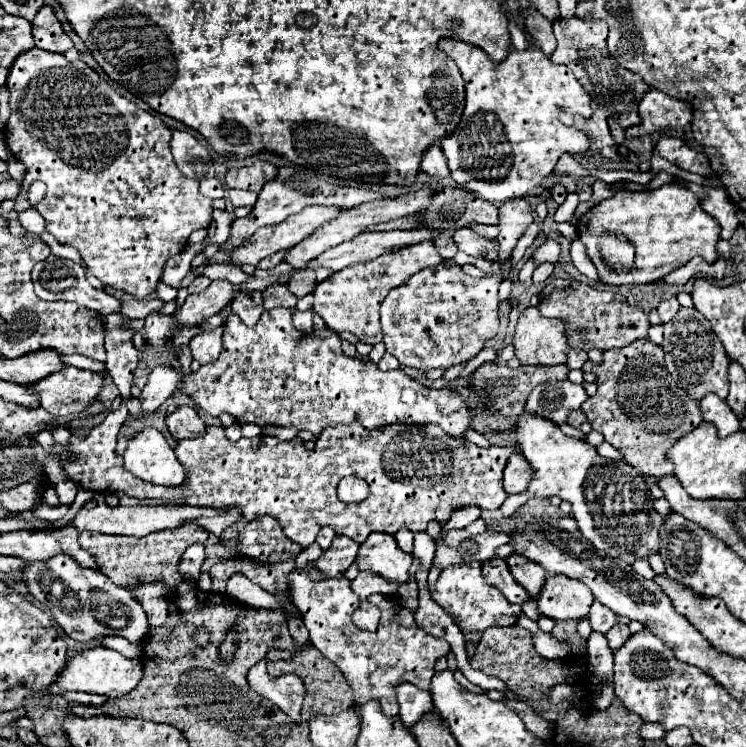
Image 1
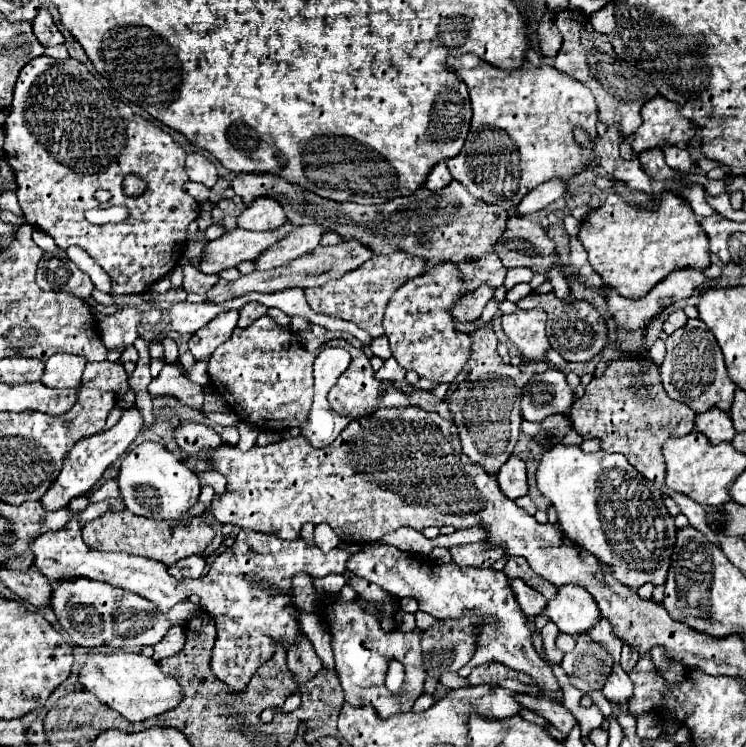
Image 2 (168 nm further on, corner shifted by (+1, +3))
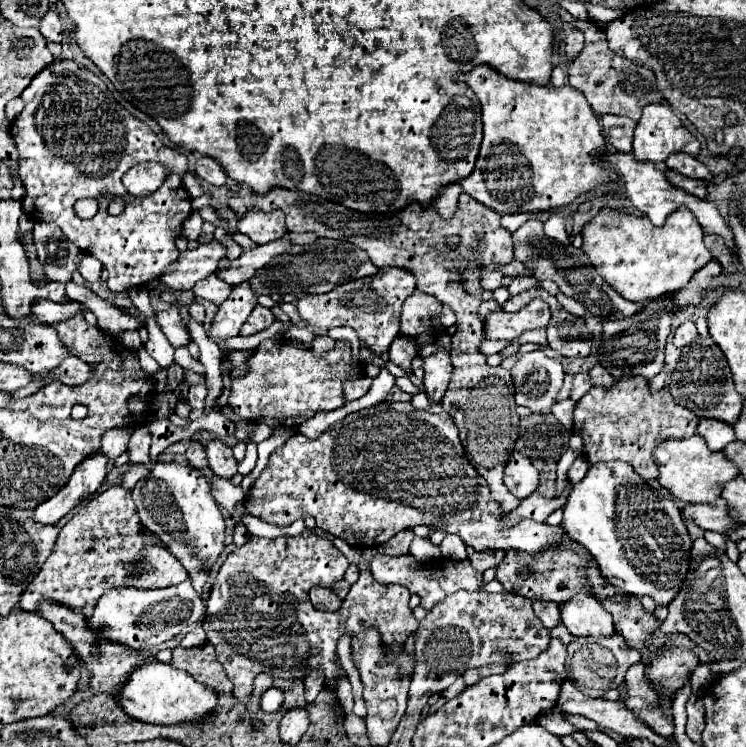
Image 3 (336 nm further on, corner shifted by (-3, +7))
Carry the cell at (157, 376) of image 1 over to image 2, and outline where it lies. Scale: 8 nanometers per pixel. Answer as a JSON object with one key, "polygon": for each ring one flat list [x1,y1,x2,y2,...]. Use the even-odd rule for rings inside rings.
{"polygon":[[132,406,132,408,124,410,122,418,110,430,104,430,104,432,94,434,94,436,86,436,86,438,78,440,78,444,74,444,74,448,70,448,70,454,66,454,66,460,62,464,62,472,58,474,54,484,50,484,50,488,42,496,42,506,48,510,66,508,70,498,74,498,78,494,86,494,88,490,92,490,96,486,96,482,102,478,104,470,118,456,122,456,128,450,128,446,134,442,134,438,142,430,142,424,144,424,144,420,142,420,138,406]]}

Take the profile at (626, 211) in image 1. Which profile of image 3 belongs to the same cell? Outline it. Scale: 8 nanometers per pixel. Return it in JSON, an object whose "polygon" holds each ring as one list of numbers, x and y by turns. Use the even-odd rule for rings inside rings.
{"polygon":[[686,208,666,218,666,224,656,228,646,216,628,216,614,210,600,210,582,230,582,250,598,274,626,300,648,302,684,288,690,278,712,260,702,238,702,226]]}

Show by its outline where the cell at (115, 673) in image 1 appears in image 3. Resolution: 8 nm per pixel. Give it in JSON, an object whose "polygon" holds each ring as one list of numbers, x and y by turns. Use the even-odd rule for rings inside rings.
{"polygon":[[150,662,136,672,132,672,130,680,126,682,122,694,120,694,122,710,146,724,196,724,206,720,216,710,218,704,218,692,214,688,208,688,200,682,196,682,188,672,172,668,164,662]]}

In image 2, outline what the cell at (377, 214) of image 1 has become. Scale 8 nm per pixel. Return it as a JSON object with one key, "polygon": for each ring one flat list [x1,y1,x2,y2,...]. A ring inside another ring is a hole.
{"polygon":[[318,224,298,226,294,228,294,232,290,232,290,236,282,238,278,244,262,252,262,256,258,256,256,260,256,266,258,270,272,270,290,264,298,256,312,252,320,244,322,236,324,236,324,228]]}

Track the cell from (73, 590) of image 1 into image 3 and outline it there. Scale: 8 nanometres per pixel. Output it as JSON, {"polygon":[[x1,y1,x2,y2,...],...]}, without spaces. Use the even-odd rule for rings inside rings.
{"polygon":[[190,580,164,590,138,590,138,588,112,588,98,600,94,616,88,626,96,636,126,644,128,648,144,650,164,644,174,636,184,633,184,627,200,623,205,614,205,603,192,588]]}

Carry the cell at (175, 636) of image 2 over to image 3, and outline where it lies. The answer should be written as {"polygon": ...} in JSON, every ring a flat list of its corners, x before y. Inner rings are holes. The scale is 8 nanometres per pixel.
{"polygon":[[196,626,196,630,188,632,188,634,182,638,180,646,182,646,182,648,192,648,192,646,202,646,204,642,206,642,206,632,204,632,202,626]]}

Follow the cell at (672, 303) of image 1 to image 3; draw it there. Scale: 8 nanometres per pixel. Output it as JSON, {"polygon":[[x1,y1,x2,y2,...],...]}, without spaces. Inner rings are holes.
{"polygon":[[686,322,686,324,682,324,682,326,676,330,672,342,674,342,676,348,684,348,686,344,692,344,696,338,698,338,696,326,694,326,692,322]]}

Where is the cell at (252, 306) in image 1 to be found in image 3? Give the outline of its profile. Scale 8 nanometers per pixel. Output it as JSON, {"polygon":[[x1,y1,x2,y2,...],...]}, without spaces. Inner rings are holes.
{"polygon":[[258,304,258,306,252,310,252,314,248,316,248,320,244,322,244,326,240,328,240,336,258,334,258,332,266,330,272,322,274,322,274,314,270,312,270,308,264,308,264,306]]}

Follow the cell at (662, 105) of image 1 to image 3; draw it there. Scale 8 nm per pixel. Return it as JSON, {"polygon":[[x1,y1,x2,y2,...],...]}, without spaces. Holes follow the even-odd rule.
{"polygon":[[668,104,646,106,644,114,636,126,636,132,634,132,634,142,632,142,634,160,638,160,638,162,664,162,674,152,698,156,700,154,700,140,682,126,680,118,670,110]]}

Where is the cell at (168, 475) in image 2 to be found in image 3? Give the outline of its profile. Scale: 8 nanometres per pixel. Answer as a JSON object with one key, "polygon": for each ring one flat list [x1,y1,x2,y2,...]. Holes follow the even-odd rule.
{"polygon":[[156,462,150,480,140,480,132,490,132,498,142,526,160,536,168,550,182,562,194,590,200,594,212,566,224,550,224,518,202,472,184,464]]}

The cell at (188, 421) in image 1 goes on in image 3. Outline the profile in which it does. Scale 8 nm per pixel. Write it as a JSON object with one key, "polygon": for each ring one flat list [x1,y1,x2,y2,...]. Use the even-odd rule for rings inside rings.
{"polygon":[[220,440,216,442,208,442,206,446,208,452,208,466,212,468,212,472,224,480,230,480,238,470,238,462,232,456,232,448,228,448,226,444,222,444]]}

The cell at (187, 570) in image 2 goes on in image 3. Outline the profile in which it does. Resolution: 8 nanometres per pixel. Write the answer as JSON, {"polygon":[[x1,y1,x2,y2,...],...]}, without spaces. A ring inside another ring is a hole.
{"polygon":[[112,486,94,496,60,530,54,554,46,560,30,588,22,594,20,608,26,612,38,612,40,600,52,600,90,618,96,600,108,588,148,590,184,582,188,578,184,566,166,548,148,548,148,538,132,534,134,528,142,528,142,524,130,490]]}

